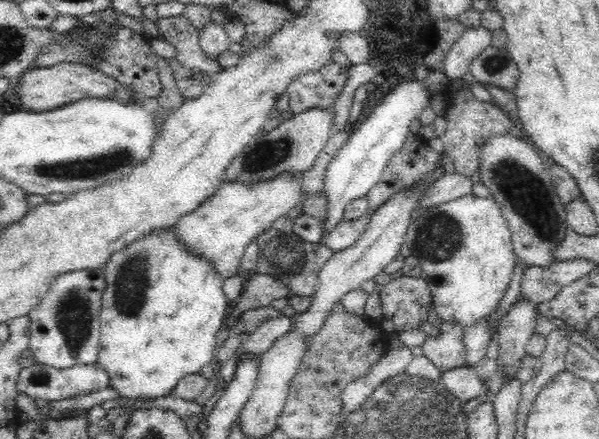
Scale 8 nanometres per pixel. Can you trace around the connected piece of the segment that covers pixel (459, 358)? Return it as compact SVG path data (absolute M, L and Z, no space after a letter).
M440 321L436 335L425 335L423 356L431 360L441 372L466 364L467 347L463 336L464 326L456 321Z

